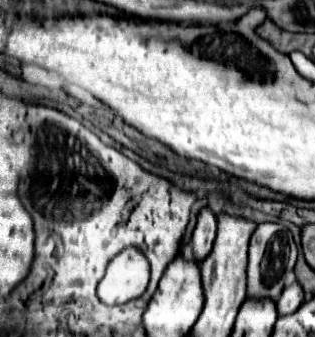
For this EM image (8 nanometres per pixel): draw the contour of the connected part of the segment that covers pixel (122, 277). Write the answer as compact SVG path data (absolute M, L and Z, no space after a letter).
M137 247L117 253L97 287L97 295L105 305L121 305L145 293L149 283L149 261Z

